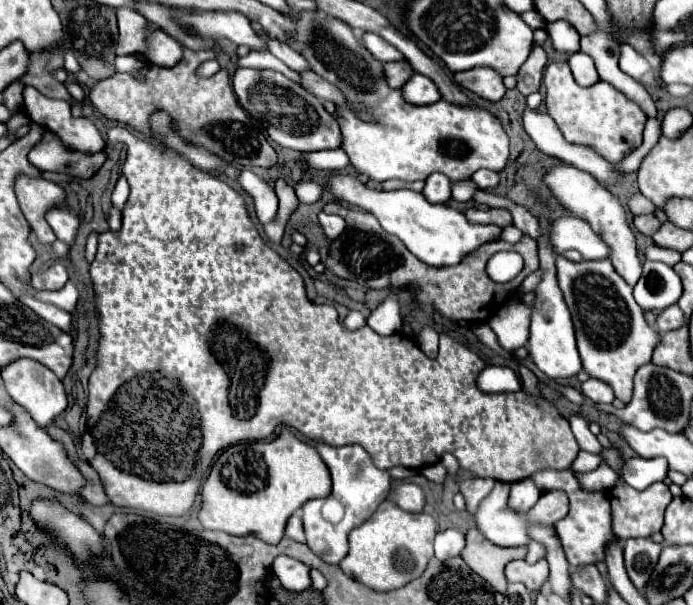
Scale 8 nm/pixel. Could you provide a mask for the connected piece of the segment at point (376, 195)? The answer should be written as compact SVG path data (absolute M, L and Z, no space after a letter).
M332 173L326 177L326 189L336 201L346 201L352 207L360 207L378 217L384 231L402 239L402 243L432 267L456 265L466 253L496 239L502 233L498 225L470 225L464 213L448 205L432 205L422 193L398 189L398 191L372 191L358 177L348 173Z

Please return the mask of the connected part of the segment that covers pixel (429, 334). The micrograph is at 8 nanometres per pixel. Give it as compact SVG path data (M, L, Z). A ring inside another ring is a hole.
M424 327L418 335L418 347L432 359L438 355L438 333L430 327Z

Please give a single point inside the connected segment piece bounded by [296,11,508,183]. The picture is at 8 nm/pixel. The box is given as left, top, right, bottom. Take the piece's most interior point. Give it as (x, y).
(409, 142)

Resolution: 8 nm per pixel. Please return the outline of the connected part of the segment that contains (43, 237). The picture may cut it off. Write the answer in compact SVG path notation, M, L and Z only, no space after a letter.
M20 175L16 181L16 197L30 229L36 233L36 239L40 243L54 243L56 235L46 223L46 213L66 203L64 189L48 179L30 179Z

